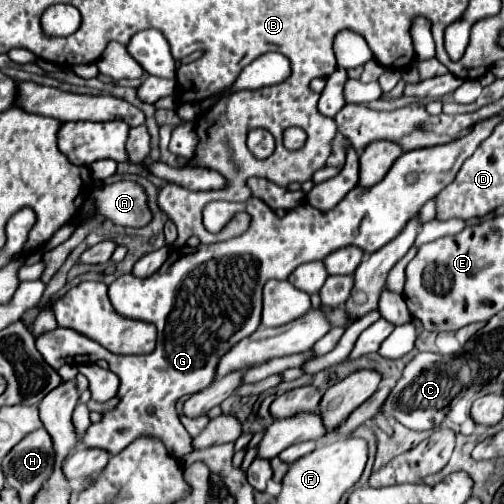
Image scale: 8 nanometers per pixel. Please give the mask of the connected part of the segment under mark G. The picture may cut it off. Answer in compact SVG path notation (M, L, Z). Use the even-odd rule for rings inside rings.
M501 117L485 119L485 121L477 123L467 137L461 137L457 141L451 141L451 143L445 143L439 147L405 151L393 163L389 173L375 187L365 189L365 187L357 185L355 189L351 189L347 193L347 197L337 207L333 207L329 211L319 211L319 209L311 207L309 203L301 203L295 209L287 211L283 217L277 217L275 211L267 203L251 197L245 203L245 211L251 215L251 225L243 235L227 239L227 241L211 243L211 245L199 245L193 253L187 253L181 257L177 257L177 249L175 249L167 257L167 261L159 267L159 271L155 271L151 277L145 277L145 279L135 277L135 275L121 275L117 281L113 281L109 285L111 303L107 299L107 293L75 293L75 295L65 295L63 301L53 303L53 311L55 311L57 323L61 327L55 327L53 331L47 331L37 337L37 349L41 351L45 361L53 369L59 369L65 363L81 365L81 363L95 363L99 359L105 359L109 363L109 369L121 381L119 391L117 391L119 403L115 405L115 409L105 411L103 419L85 431L83 445L85 447L99 447L99 449L105 449L111 455L115 455L115 453L123 451L139 435L149 433L149 435L159 437L165 443L167 451L175 459L181 459L181 457L193 453L195 451L193 439L187 433L187 429L181 425L175 403L183 395L191 395L191 393L197 393L197 391L209 387L215 379L215 369L217 369L219 357L223 357L223 353L227 353L227 349L231 349L231 345L237 345L239 339L249 337L259 327L263 285L269 279L287 279L295 271L295 267L299 267L301 263L325 259L329 253L333 253L341 247L347 247L347 245L357 245L365 253L375 253L377 249L387 245L391 239L395 239L401 233L401 229L407 225L407 221L411 217L415 217L419 213L419 209L429 199L439 195L455 179L463 161L475 153L475 149L481 145L481 141L485 141L491 135L491 131L495 129L495 125L499 121L501 121ZM156 341L157 347L149 355L115 355L115 353L143 353L143 349L153 349Z

